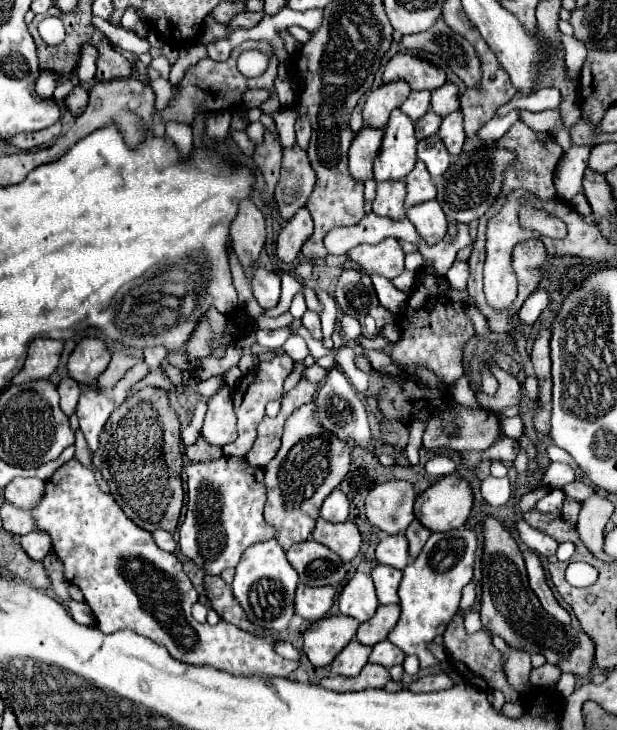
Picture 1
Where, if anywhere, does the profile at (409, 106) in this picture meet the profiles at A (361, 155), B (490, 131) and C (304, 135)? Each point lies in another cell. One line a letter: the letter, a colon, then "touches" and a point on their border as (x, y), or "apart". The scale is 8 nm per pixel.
A: apart
B: apart
C: apart

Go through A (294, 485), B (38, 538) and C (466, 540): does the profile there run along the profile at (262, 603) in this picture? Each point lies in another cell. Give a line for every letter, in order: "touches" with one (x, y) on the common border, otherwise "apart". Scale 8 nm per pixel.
A: touches (279, 545)
B: apart
C: apart

